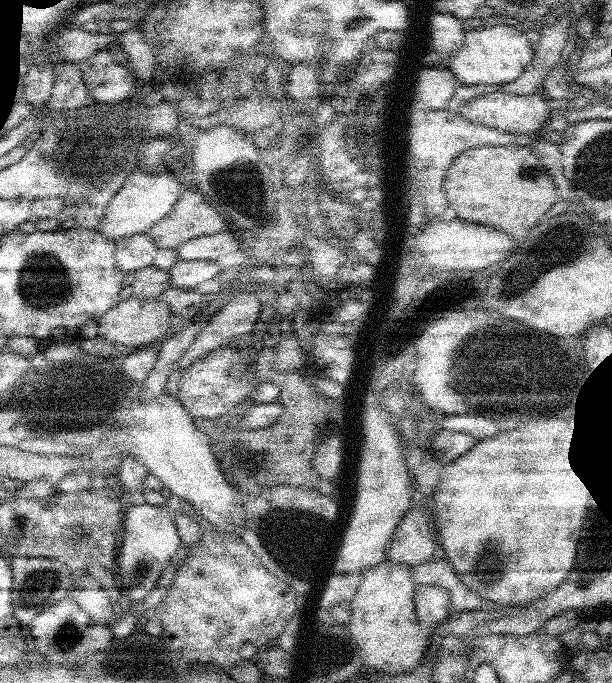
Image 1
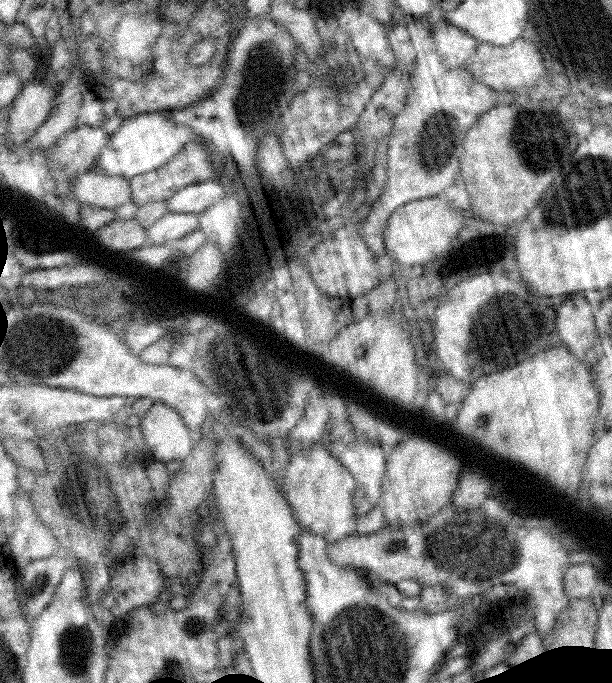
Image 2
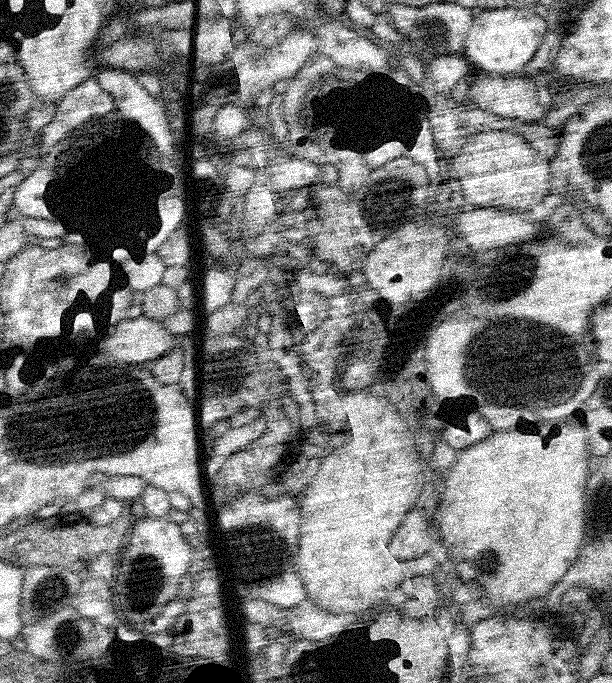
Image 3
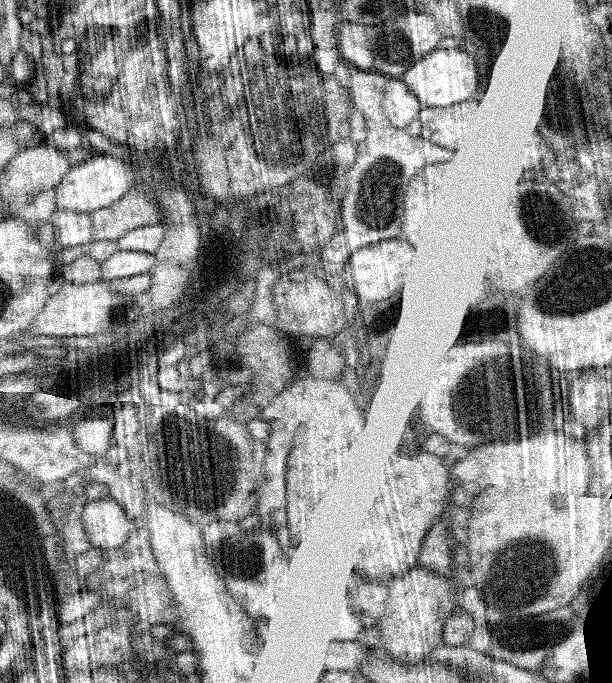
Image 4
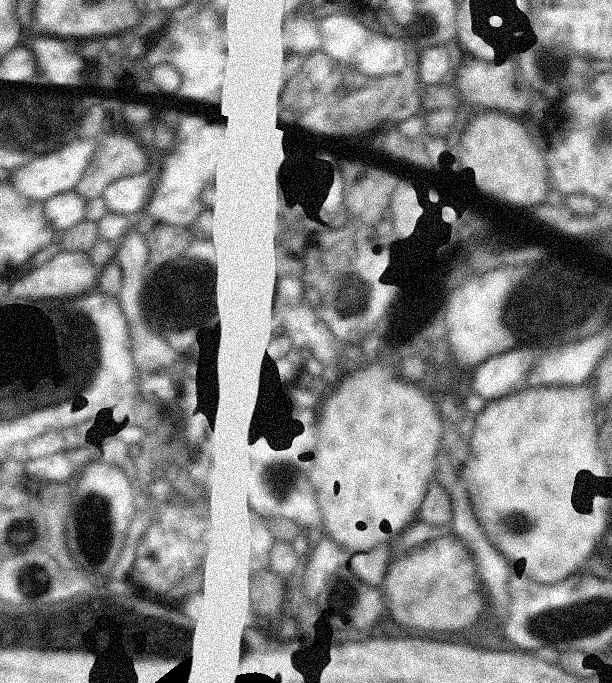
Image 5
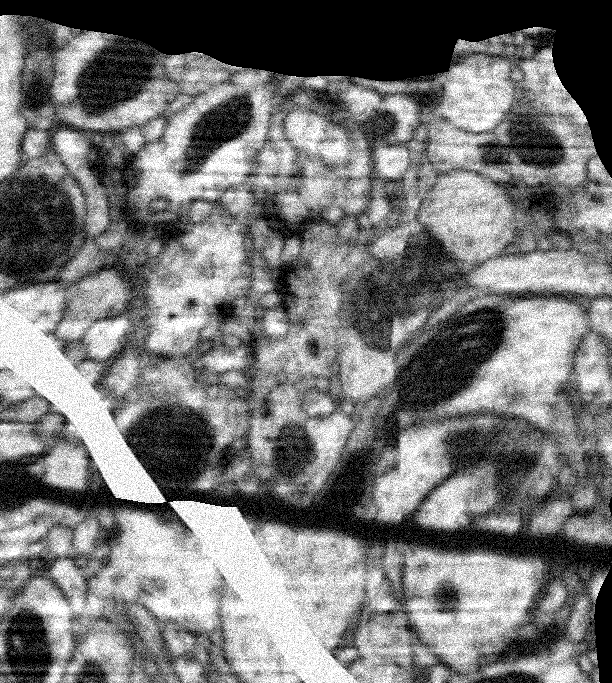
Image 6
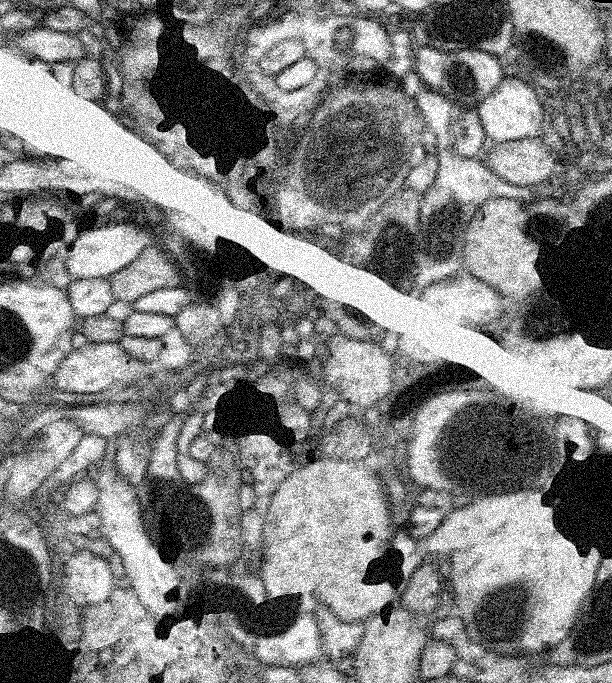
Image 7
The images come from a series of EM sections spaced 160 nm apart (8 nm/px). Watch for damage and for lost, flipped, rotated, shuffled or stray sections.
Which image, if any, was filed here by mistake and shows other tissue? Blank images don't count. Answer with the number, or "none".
none

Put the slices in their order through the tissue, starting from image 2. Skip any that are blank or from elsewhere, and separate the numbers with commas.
2, 4, 7, 1, 3, 5, 6

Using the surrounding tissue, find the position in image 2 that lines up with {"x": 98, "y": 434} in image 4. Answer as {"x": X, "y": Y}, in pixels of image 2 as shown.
{"x": 145, "y": 350}

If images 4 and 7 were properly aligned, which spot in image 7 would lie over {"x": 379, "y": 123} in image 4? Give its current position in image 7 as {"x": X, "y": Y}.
{"x": 447, "y": 152}

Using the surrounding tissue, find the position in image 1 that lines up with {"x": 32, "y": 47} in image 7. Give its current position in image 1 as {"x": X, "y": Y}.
{"x": 33, "y": 48}

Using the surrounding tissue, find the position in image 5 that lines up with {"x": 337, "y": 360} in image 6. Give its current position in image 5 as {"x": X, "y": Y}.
{"x": 397, "y": 204}

